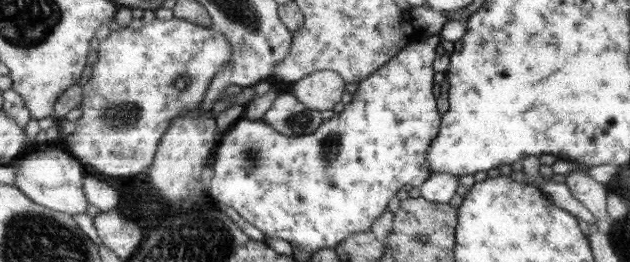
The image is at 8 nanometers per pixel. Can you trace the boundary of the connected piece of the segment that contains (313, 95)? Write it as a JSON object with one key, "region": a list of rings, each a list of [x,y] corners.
{"region":[[[320,70],[291,84],[290,93],[309,110],[331,110],[345,92],[346,80],[334,70]]]}

